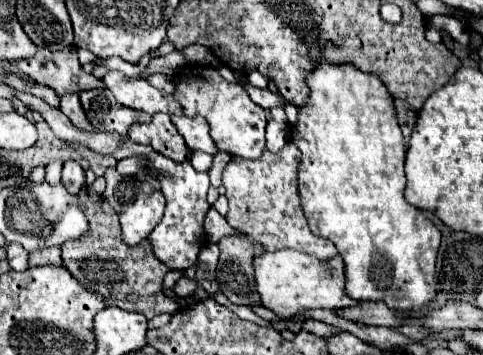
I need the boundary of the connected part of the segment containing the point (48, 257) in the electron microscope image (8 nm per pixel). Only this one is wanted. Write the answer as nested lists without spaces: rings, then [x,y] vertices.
[[[60,246],[52,248],[42,248],[36,252],[30,252],[30,266],[44,266],[44,264],[62,264],[60,258]]]

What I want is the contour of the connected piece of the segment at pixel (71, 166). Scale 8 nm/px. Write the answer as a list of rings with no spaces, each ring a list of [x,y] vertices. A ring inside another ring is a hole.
[[[68,160],[62,168],[62,184],[68,188],[68,192],[72,194],[78,194],[84,186],[86,186],[86,180],[84,180],[84,170],[78,162],[74,160]]]

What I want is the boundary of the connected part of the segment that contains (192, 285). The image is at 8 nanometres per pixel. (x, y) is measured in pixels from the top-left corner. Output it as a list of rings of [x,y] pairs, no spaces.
[[[180,278],[178,282],[176,282],[176,286],[174,286],[174,292],[178,294],[178,296],[182,296],[182,298],[188,298],[188,296],[194,296],[194,290],[196,290],[196,282],[194,280],[188,280],[188,278]]]

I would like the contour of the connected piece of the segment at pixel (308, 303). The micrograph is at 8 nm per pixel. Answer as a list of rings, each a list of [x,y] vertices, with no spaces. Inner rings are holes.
[[[278,250],[256,256],[252,266],[262,306],[272,310],[280,320],[290,320],[296,314],[312,308],[340,310],[356,306],[356,302],[344,292],[344,260],[340,254],[336,254],[332,260],[316,260],[316,256],[298,250]]]

